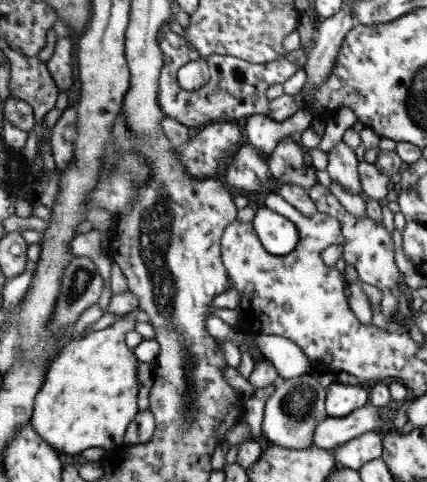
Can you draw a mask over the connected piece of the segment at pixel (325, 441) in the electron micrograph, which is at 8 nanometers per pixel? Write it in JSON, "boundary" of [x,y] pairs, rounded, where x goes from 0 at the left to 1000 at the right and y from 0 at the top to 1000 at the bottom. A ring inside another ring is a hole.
{"boundary":[[[867,834],[801,867],[766,865],[742,880],[735,921],[754,932],[782,932],[862,894],[899,896],[909,873],[895,867],[895,853]]]}

